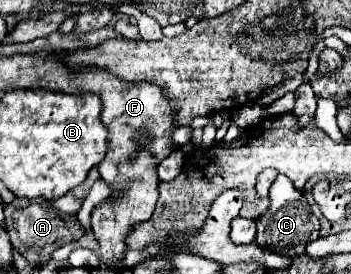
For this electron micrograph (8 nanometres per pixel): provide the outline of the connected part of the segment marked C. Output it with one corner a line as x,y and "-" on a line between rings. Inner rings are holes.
276,176
272,188
270,188
270,210
260,216
256,220
258,224
258,234
256,234
256,242
262,248
268,248
272,252
278,254
288,254
288,256
296,256
296,254
304,254
306,244
318,238
318,218
312,214
310,204
304,200
302,192
298,192
292,182
286,176

